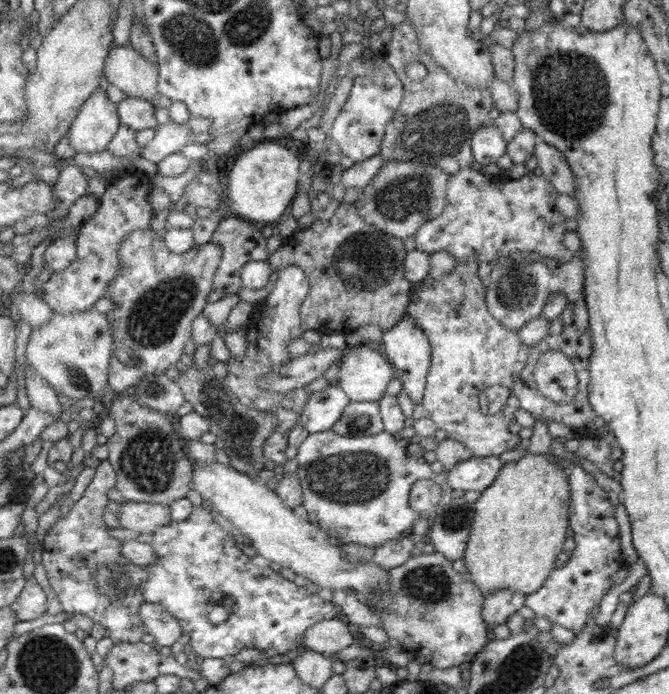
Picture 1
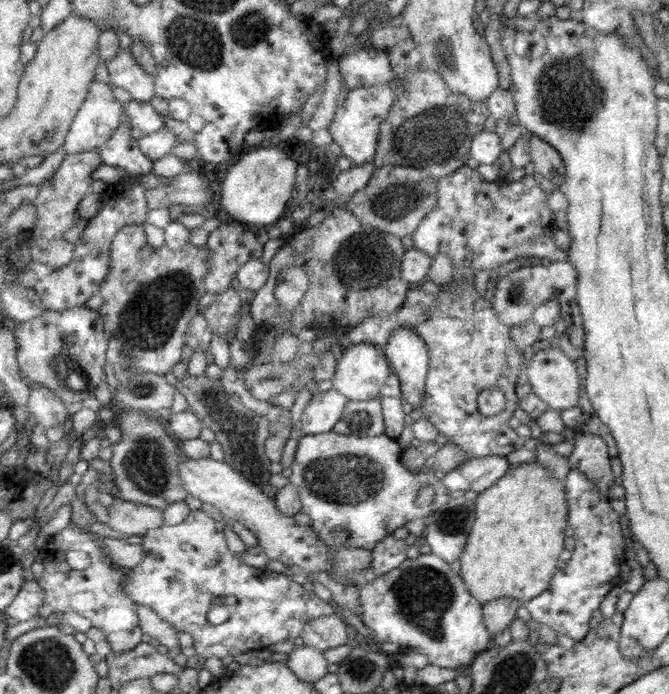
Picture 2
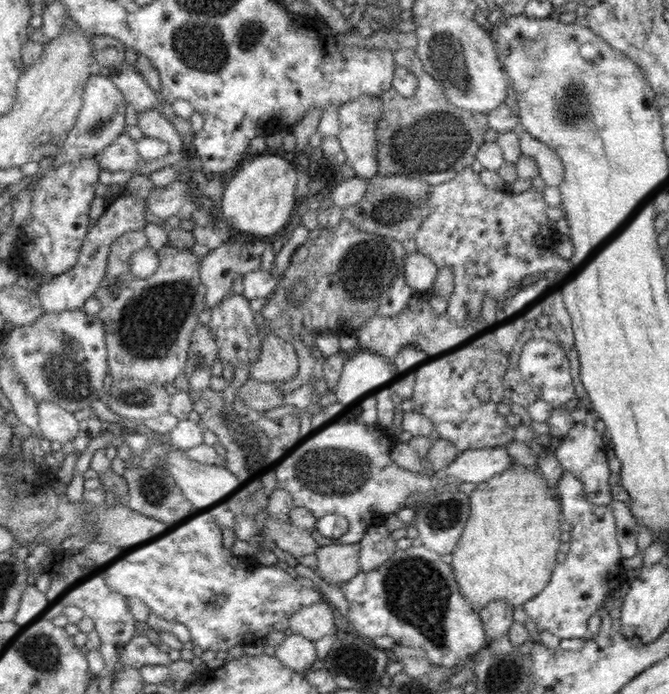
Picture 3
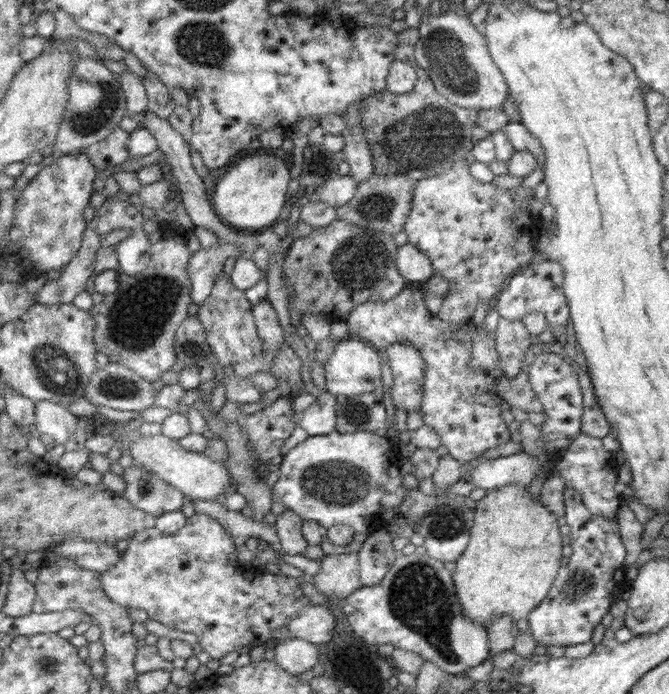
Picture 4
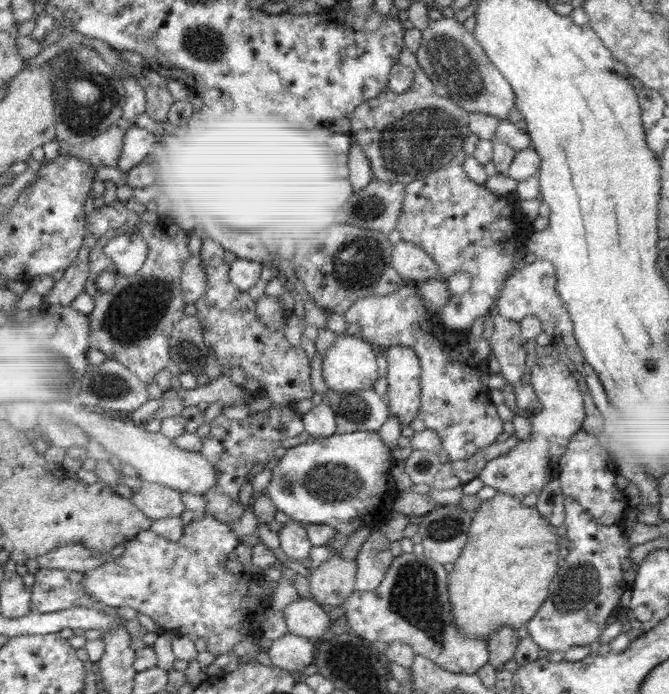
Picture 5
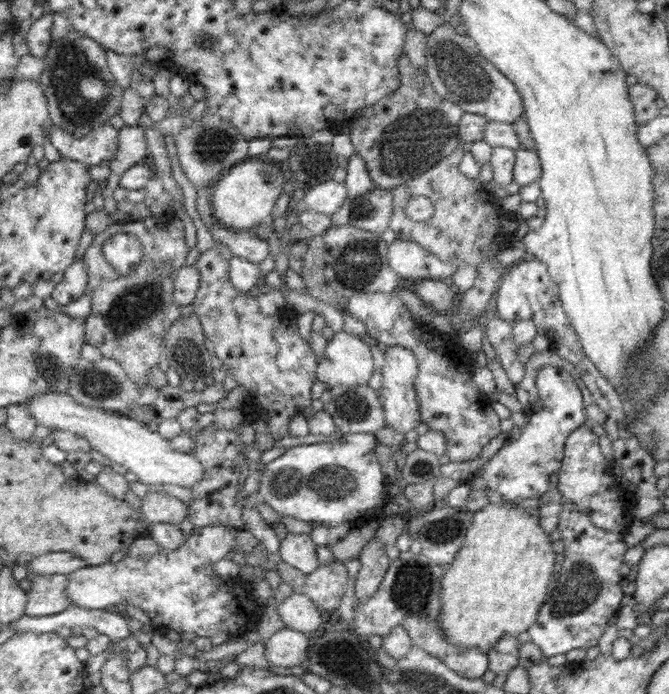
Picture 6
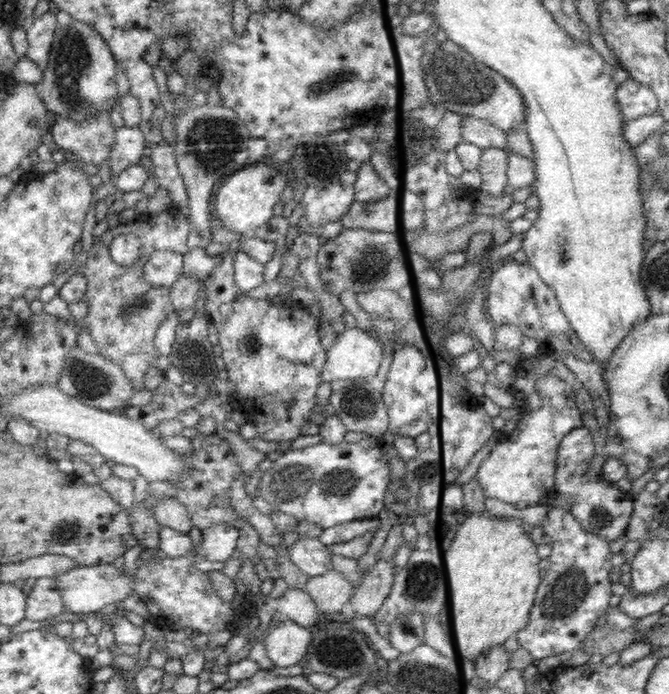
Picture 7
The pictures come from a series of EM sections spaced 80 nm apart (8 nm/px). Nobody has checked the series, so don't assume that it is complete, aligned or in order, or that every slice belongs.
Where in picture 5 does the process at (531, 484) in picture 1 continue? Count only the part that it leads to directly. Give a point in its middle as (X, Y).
(503, 574)

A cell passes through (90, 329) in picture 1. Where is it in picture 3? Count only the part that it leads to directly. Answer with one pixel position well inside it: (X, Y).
(64, 357)

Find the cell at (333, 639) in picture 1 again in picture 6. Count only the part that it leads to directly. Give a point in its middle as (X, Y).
(296, 612)

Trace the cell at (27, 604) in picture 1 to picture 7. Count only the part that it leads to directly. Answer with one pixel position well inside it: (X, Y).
(12, 602)

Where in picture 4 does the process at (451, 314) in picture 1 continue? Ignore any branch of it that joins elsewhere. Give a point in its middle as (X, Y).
(461, 401)

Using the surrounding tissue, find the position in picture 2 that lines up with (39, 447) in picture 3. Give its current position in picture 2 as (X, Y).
(33, 439)

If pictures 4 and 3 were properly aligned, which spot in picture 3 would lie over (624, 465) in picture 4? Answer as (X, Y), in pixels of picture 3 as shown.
(619, 459)

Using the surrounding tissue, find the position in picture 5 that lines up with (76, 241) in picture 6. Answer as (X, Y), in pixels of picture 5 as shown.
(76, 241)

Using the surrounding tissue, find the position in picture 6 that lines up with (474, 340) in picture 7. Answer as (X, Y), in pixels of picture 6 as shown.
(484, 339)

